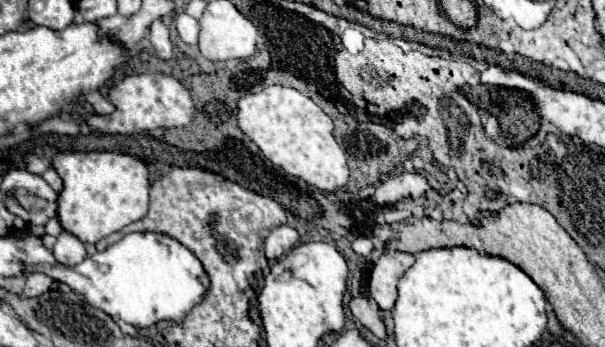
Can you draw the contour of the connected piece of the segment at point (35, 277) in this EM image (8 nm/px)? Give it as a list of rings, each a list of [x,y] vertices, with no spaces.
[[[29,272],[27,274],[27,284],[25,284],[25,290],[23,294],[29,296],[29,298],[35,298],[35,296],[41,296],[43,292],[47,292],[51,288],[53,280],[47,276],[47,274],[41,274],[41,272]]]

